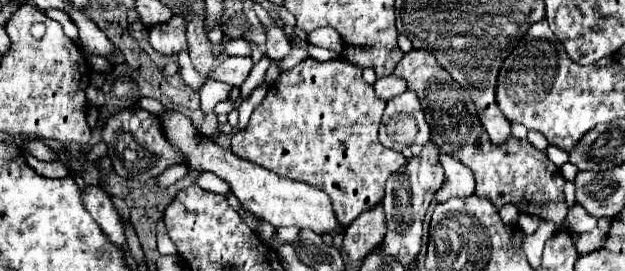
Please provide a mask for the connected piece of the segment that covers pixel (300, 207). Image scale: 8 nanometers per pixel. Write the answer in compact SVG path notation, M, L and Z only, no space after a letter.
M167 111L167 115L161 117L161 121L163 121L167 139L185 153L187 167L191 167L195 171L213 171L215 175L219 175L223 181L227 181L231 185L235 197L243 203L243 207L249 209L251 213L255 213L259 219L271 223L273 227L293 225L299 229L311 229L317 235L343 231L343 227L339 225L339 221L333 213L331 199L321 189L301 183L301 181L291 181L291 179L279 177L273 171L265 171L263 167L257 167L255 163L249 163L249 161L233 155L231 151L221 149L211 139L197 143L197 129L193 127L191 119L177 111Z

